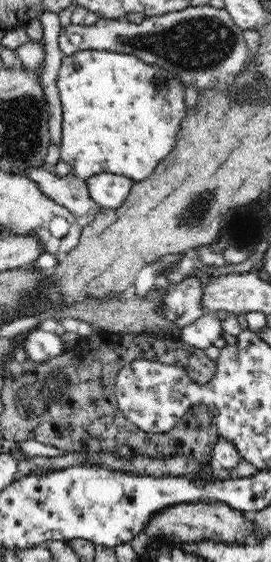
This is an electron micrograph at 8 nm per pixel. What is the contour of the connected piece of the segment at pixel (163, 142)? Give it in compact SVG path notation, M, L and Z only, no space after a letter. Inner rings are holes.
M82 50L66 56L62 60L60 72L58 72L58 92L62 103L62 142L60 142L61 160L69 164L72 174L82 180L90 178L98 173L110 172L119 174L133 180L134 183L142 182L148 178L154 168L160 164L166 156L170 155L177 143L177 134L181 127L182 119L186 116L186 102L184 101L185 86L180 79L176 79L174 73L154 64L148 64L138 56L125 52L112 52L103 50Z

